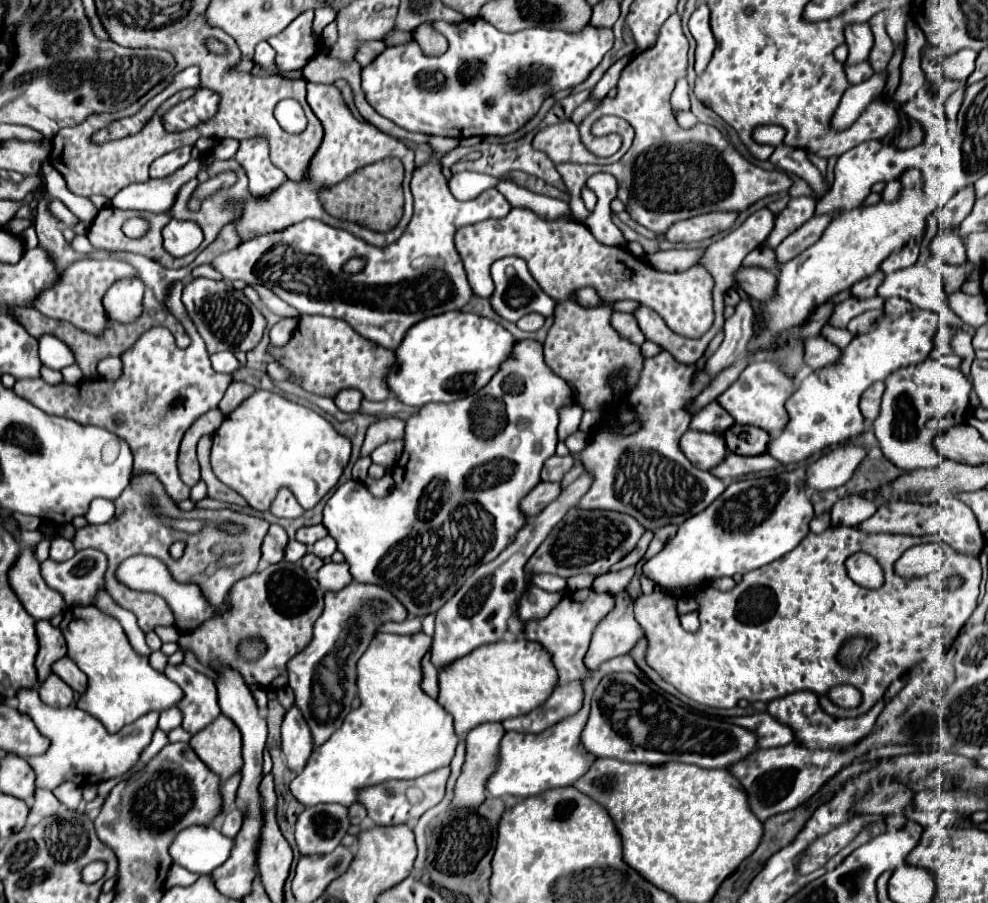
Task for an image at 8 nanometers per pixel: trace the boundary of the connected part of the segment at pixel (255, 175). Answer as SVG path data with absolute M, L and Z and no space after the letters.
M264 136L240 140L240 148L234 158L244 168L250 180L250 194L254 196L264 196L286 182L286 174L270 162L268 140Z

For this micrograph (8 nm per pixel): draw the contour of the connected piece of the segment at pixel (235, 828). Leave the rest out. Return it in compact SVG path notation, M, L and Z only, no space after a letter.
M232 808L232 810L226 814L220 832L222 832L224 836L228 836L228 838L236 838L236 834L240 832L240 828L242 828L242 812L240 812L238 808Z

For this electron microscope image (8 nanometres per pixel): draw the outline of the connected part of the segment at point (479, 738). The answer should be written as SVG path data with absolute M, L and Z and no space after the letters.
M482 724L466 734L466 762L456 780L456 798L450 808L476 806L486 800L484 782L496 766L500 738L504 736L502 724Z

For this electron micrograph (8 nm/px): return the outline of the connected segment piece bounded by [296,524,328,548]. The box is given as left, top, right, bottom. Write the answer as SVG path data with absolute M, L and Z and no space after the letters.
M322 524L306 526L306 528L300 528L300 530L296 532L296 540L298 540L298 542L302 542L302 544L306 544L308 548L310 548L316 540L320 540L320 538L324 538L324 536L328 536L328 532L324 530L324 526L322 526Z

